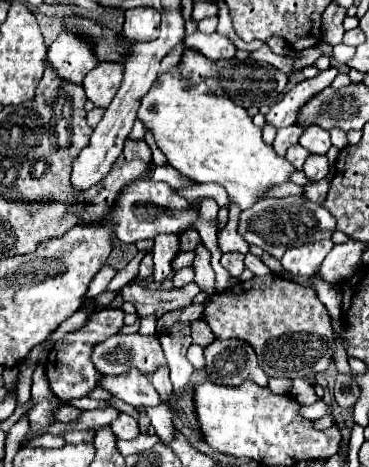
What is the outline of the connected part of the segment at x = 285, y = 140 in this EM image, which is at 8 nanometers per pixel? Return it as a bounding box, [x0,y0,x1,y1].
[273,124,305,154]

